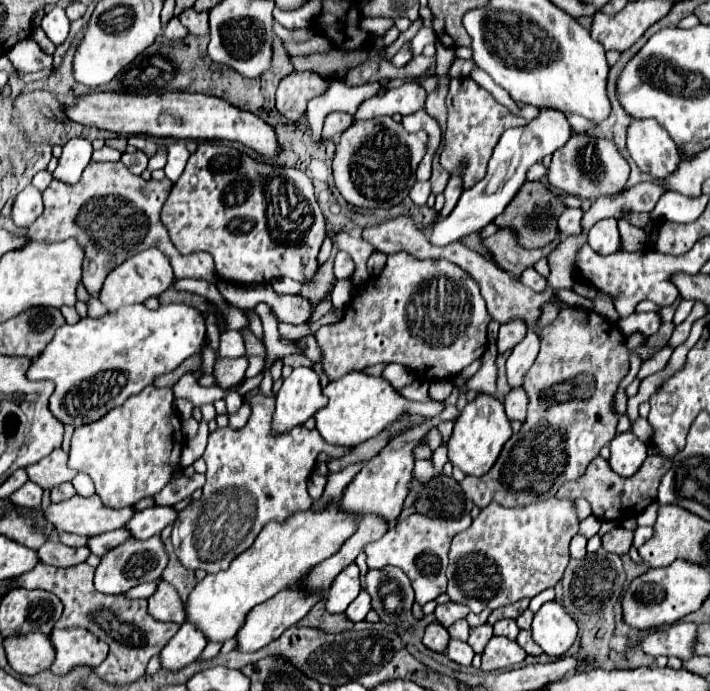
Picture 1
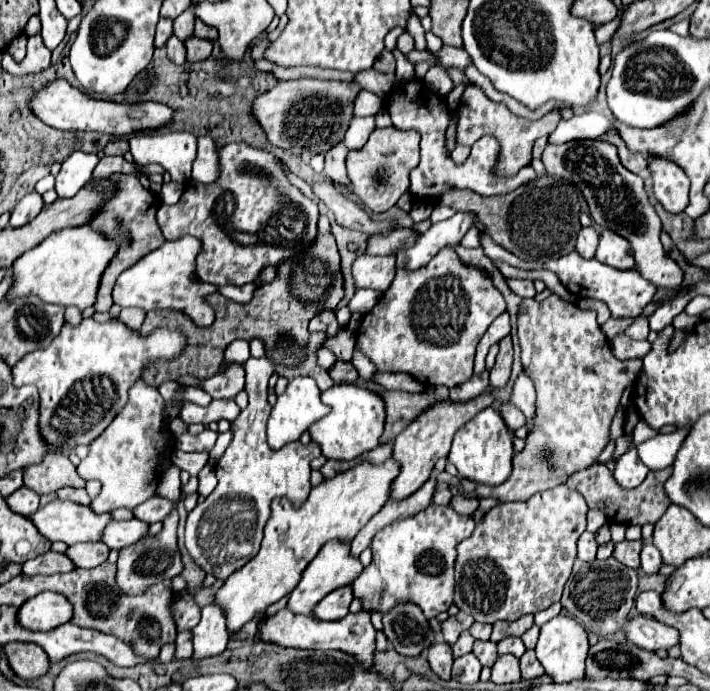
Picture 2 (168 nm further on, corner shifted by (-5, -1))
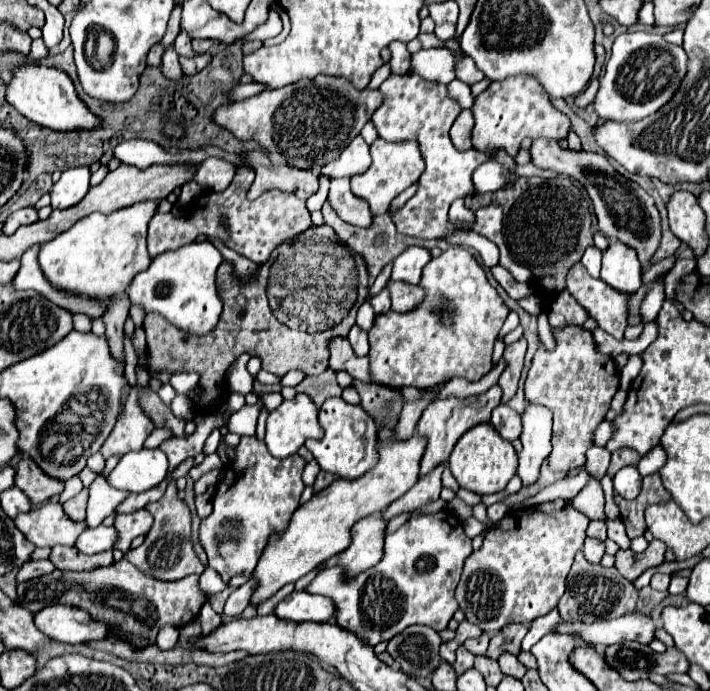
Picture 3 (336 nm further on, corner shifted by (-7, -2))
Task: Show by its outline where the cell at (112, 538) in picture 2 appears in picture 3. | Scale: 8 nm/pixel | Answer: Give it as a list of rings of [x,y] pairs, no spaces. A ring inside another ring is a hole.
[[[98,525],[96,529],[86,529],[80,537],[78,537],[78,549],[86,555],[94,555],[100,551],[108,551],[116,545],[118,541],[118,531],[116,527],[106,527],[106,525]]]

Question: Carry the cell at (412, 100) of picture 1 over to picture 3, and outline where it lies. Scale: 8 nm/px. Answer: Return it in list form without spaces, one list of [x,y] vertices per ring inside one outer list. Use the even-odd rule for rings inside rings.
[[[356,135],[350,145],[340,153],[338,159],[322,167],[322,173],[328,177],[354,177],[364,173],[370,167],[370,151],[362,135]]]

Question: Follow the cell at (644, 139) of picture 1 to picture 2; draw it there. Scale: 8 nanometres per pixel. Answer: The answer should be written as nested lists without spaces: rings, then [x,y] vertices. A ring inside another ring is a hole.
[[[654,158],[650,162],[650,174],[654,178],[654,196],[670,214],[680,214],[688,206],[690,180],[674,162]]]

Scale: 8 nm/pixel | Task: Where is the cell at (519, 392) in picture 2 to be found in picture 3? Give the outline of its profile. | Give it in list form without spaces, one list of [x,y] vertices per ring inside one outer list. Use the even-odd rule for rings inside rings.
[[[526,403],[522,413],[522,435],[520,441],[524,449],[520,451],[518,459],[518,475],[524,485],[530,485],[538,479],[538,471],[542,461],[552,451],[552,415],[550,409],[536,403]]]

